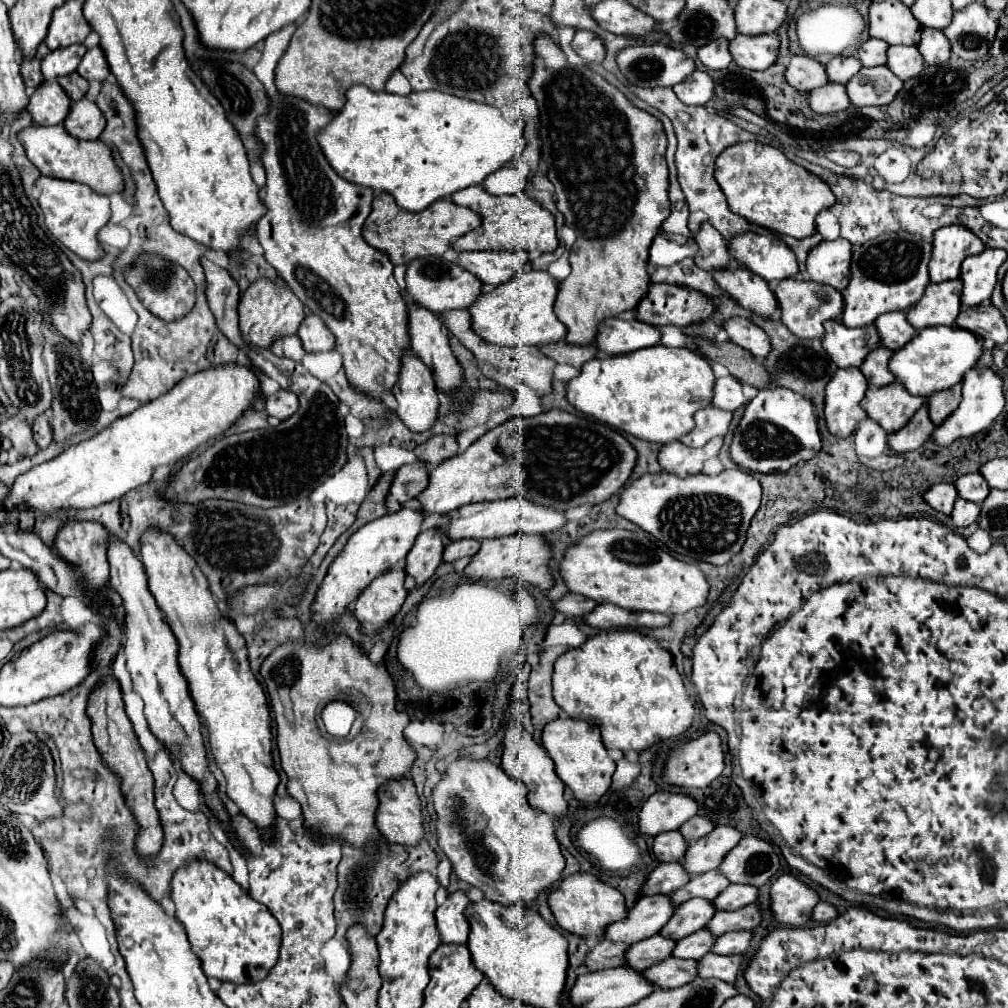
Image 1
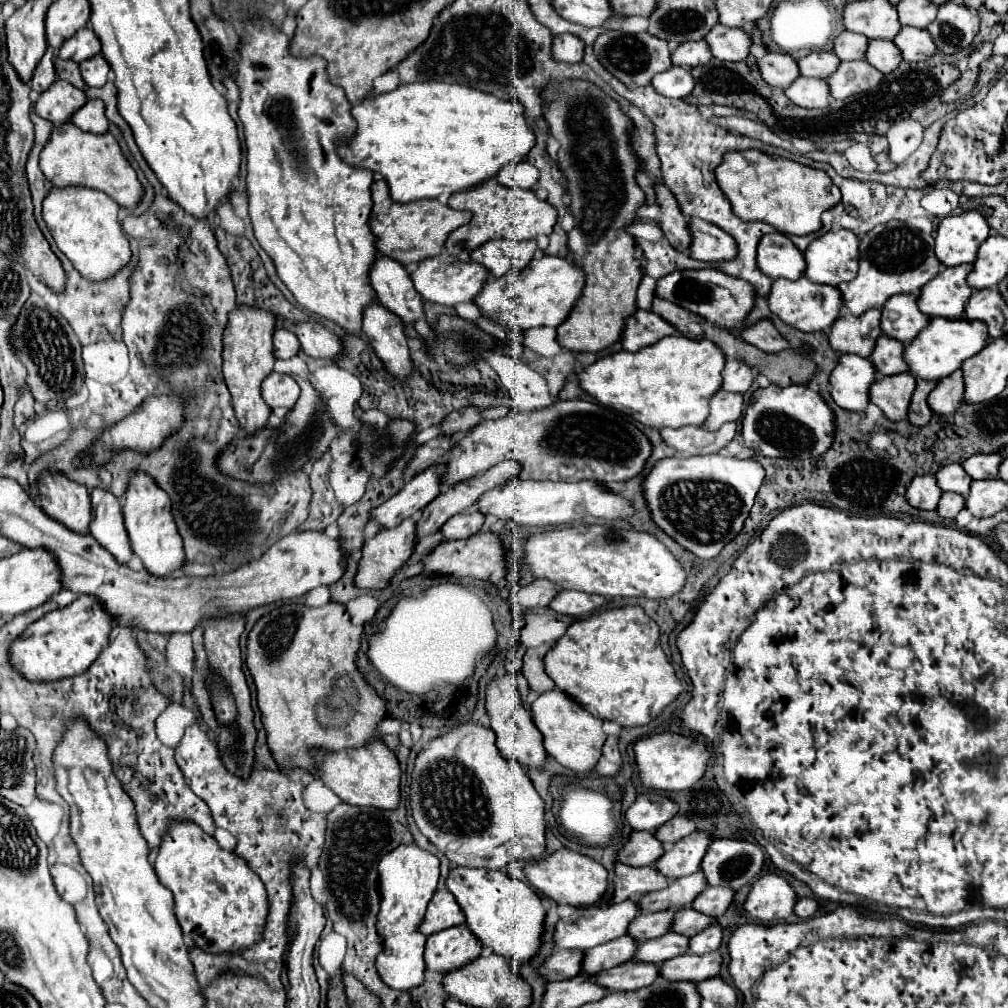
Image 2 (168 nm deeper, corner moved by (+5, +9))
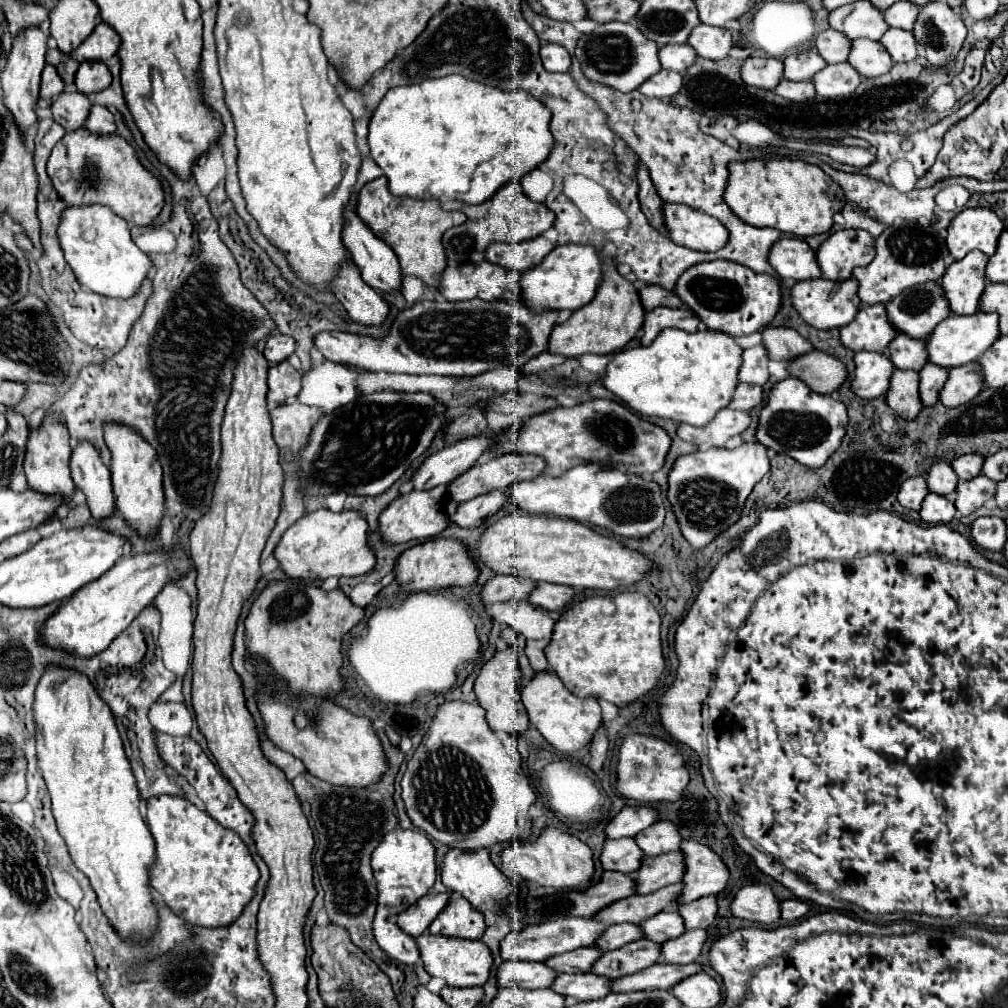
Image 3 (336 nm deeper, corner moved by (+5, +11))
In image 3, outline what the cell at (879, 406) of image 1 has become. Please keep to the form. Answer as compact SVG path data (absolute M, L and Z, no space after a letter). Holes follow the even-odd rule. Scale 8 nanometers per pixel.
M895 370L885 400L897 416L913 420L923 408L919 400L919 374L913 370Z

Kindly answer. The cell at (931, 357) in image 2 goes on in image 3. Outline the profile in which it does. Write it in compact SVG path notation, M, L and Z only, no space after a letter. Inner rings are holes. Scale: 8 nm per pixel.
M975 312L971 316L957 316L949 314L947 320L937 324L937 328L929 334L927 338L927 354L929 362L937 364L941 368L955 368L963 366L967 362L979 360L979 356L999 338L999 328L997 328L997 314L985 314L985 312Z

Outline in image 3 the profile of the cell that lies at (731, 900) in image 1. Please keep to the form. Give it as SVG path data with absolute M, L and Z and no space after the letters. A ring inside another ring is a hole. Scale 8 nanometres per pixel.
M703 896L693 902L681 904L679 914L683 916L687 930L709 928L717 916L717 896Z

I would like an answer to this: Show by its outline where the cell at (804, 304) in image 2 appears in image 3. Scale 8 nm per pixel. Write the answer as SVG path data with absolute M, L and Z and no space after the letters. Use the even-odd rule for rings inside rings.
M825 278L803 280L803 282L795 282L791 286L789 296L791 296L791 304L797 310L797 314L807 324L811 324L813 328L819 328L819 330L843 328L845 324L849 324L855 318L857 308L861 306L861 302L857 300L857 284L853 284L853 280L845 280L845 282L831 282Z

